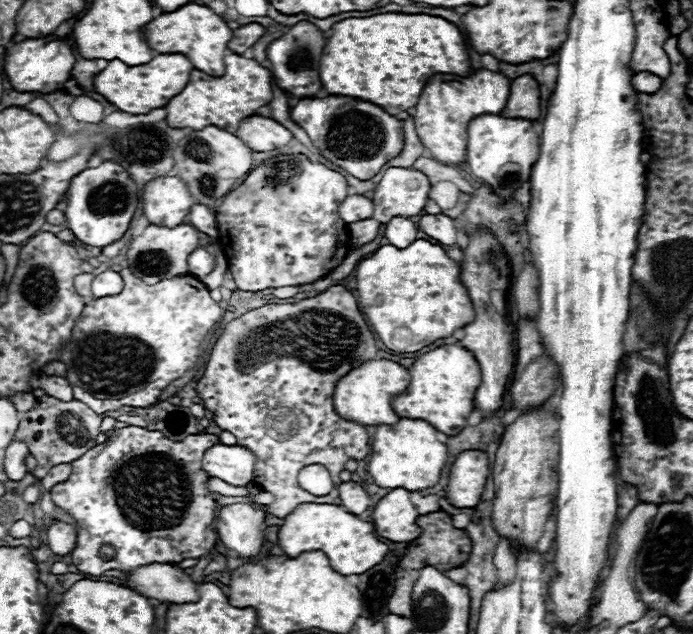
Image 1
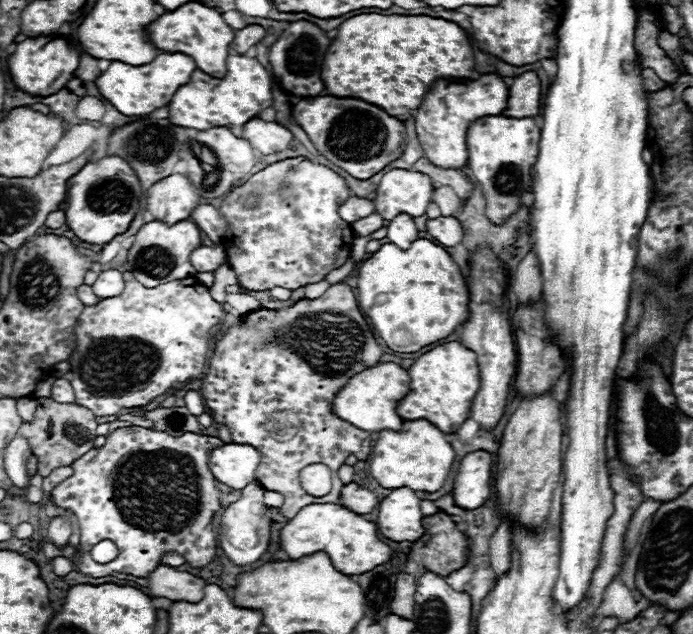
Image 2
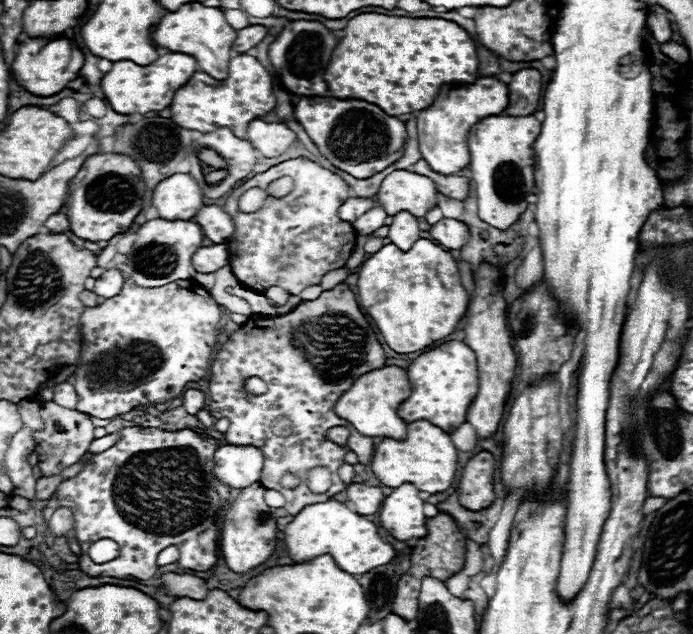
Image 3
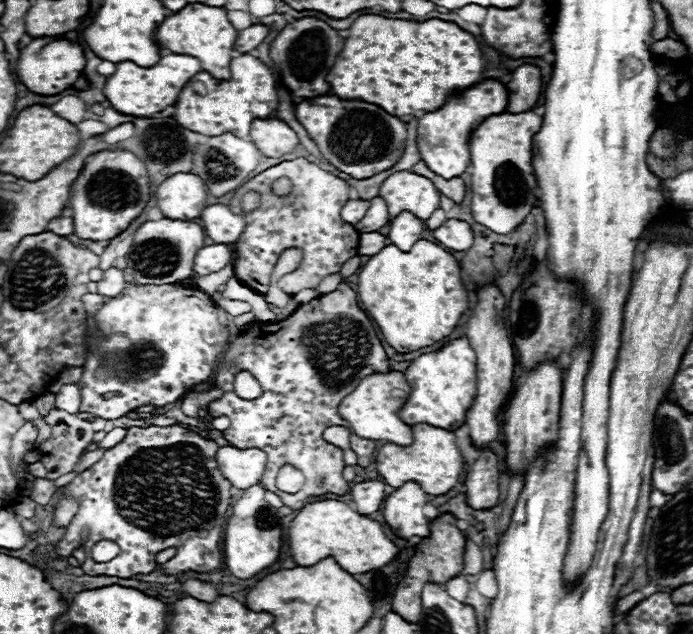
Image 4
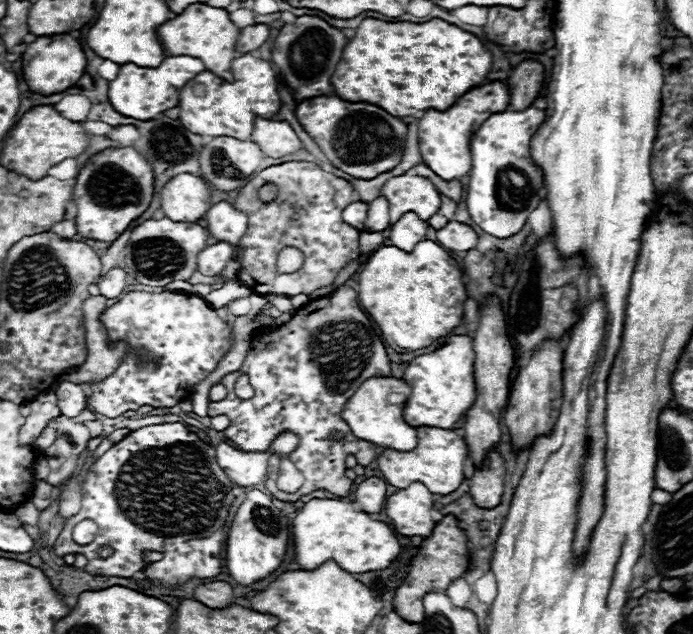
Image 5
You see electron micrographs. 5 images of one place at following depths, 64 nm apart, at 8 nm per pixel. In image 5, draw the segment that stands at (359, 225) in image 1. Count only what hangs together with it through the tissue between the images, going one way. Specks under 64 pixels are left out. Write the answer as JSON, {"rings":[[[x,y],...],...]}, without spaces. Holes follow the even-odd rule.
{"rings":[[[384,196],[372,200],[368,204],[368,220],[366,220],[366,228],[368,232],[384,232],[386,228],[390,228],[390,216],[388,216],[388,200]]]}

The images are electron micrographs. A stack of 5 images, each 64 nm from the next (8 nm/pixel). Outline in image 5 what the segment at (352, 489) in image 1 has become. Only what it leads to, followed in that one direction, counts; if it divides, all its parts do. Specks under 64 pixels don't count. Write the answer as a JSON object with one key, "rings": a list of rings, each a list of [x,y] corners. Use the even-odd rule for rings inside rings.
{"rings":[[[368,478],[356,488],[356,506],[362,512],[380,512],[386,502],[386,482],[382,478]]]}

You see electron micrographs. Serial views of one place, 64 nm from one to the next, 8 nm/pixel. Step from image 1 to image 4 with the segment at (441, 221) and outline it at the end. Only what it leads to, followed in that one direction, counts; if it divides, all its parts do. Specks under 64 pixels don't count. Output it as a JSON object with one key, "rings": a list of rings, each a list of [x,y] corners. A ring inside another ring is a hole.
{"rings":[[[450,218],[440,228],[436,228],[434,238],[446,250],[456,250],[456,252],[464,252],[474,244],[472,228],[466,222],[456,220],[456,218]]]}

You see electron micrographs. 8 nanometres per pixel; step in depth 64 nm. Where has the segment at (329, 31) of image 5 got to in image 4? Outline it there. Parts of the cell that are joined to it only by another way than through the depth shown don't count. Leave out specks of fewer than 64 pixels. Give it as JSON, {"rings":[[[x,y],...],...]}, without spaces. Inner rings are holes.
{"rings":[[[300,18],[292,24],[286,24],[284,30],[270,44],[270,58],[280,68],[282,82],[290,92],[298,98],[316,98],[330,94],[330,84],[326,82],[328,72],[332,70],[340,50],[344,46],[344,38],[338,36],[338,30],[330,28],[326,22],[318,18]]]}

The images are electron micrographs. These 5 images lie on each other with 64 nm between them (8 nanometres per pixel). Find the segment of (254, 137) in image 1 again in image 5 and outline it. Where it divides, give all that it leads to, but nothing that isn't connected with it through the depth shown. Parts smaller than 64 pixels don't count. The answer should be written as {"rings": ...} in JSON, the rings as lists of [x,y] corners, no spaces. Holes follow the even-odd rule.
{"rings":[[[260,118],[254,124],[250,140],[256,142],[260,150],[270,158],[282,158],[302,150],[302,142],[298,140],[288,122],[274,122]]]}

